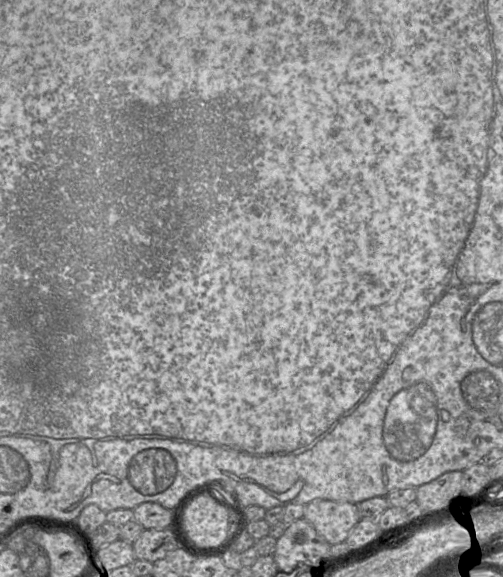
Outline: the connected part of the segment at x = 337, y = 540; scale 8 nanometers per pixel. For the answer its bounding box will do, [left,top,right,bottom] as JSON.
[304,500,360,545]

